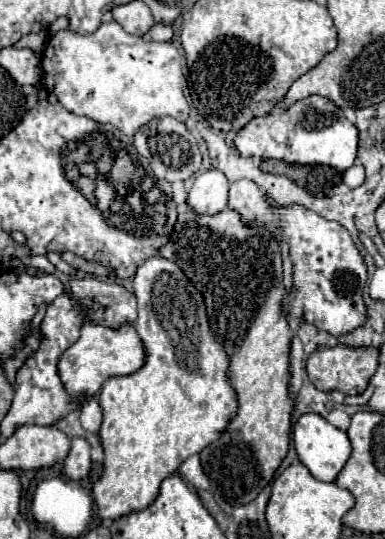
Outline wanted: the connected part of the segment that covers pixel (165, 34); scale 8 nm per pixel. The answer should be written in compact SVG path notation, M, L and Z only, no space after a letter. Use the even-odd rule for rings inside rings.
M154 24L148 32L148 38L154 40L154 42L168 42L168 40L172 40L172 26Z

